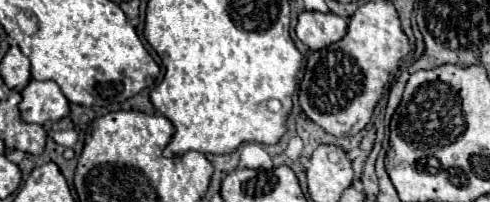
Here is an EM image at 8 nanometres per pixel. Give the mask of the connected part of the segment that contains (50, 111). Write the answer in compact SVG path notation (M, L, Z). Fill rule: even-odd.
M30 80L22 90L22 102L18 104L24 122L44 124L48 120L60 120L68 114L68 100L52 80Z

